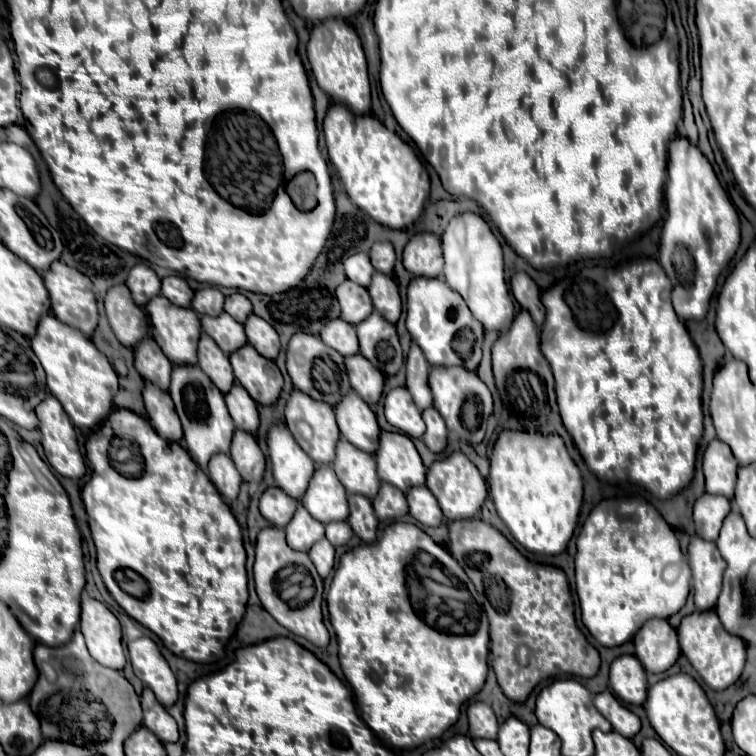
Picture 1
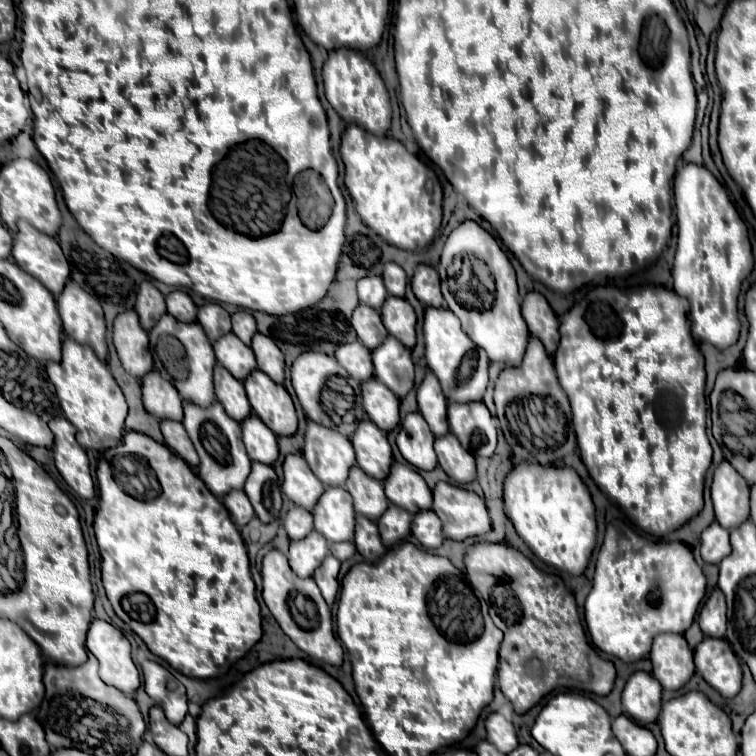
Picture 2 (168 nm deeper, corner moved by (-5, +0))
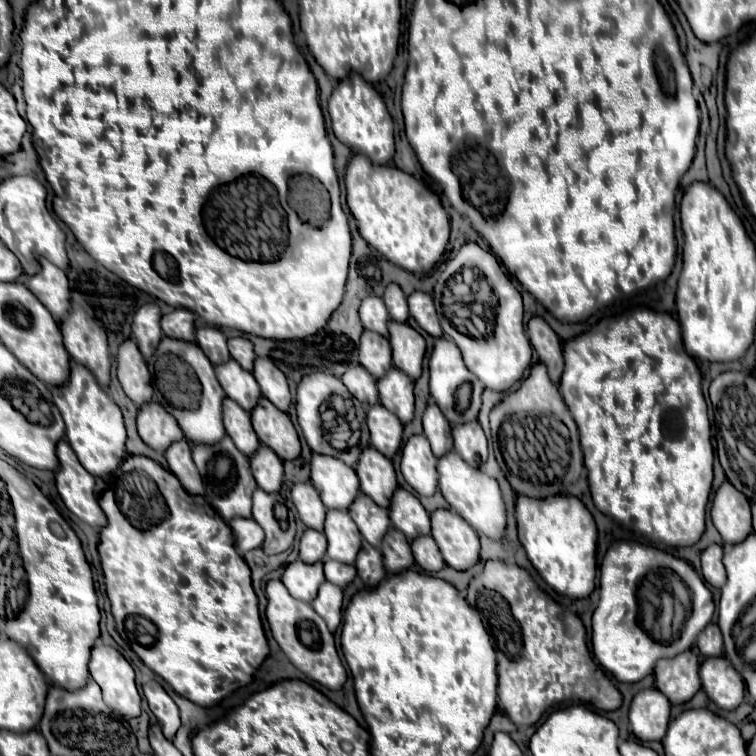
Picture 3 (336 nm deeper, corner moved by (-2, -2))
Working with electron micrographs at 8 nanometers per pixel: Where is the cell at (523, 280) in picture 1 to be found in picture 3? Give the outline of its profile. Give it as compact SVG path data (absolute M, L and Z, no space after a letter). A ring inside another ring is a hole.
M532 318L528 322L528 338L530 338L534 350L538 352L540 362L546 364L550 380L558 386L560 378L562 378L562 370L564 370L562 340L542 318Z

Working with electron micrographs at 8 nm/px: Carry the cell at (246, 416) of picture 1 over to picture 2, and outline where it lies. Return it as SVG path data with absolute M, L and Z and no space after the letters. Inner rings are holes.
M251 412L241 422L241 430L243 430L243 442L245 442L249 458L271 466L279 454L277 438L275 438L273 430L269 430L269 426L265 426L263 420L255 412Z

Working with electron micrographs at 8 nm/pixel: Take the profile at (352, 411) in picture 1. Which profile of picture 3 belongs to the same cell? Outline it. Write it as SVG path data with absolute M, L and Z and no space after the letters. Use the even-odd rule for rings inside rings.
M368 446L360 454L356 474L360 478L360 490L378 506L388 508L394 490L398 488L392 462L386 456L382 456L376 448Z

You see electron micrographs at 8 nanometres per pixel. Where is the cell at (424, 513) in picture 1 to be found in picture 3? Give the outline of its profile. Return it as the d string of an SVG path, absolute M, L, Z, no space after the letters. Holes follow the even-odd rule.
M422 536L422 540L414 540L412 544L412 554L416 564L426 572L426 574L436 574L444 568L442 554L438 546L434 544L432 536Z

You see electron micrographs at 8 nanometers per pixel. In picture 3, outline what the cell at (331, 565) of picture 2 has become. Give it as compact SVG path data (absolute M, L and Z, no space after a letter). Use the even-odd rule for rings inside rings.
M324 582L312 608L326 620L328 630L334 634L342 622L342 590Z

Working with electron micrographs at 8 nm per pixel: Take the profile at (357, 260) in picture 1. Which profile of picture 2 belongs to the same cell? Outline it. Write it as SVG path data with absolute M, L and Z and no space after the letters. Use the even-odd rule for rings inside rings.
M367 274L367 276L359 278L357 292L359 292L359 300L365 302L367 306L373 306L375 310L379 310L387 298L385 284L383 284L381 276L375 276L375 274Z

